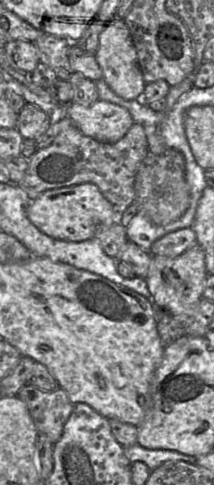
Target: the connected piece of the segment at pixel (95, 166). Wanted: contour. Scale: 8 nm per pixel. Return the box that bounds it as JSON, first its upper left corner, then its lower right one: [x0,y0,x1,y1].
[17,115,149,213]

